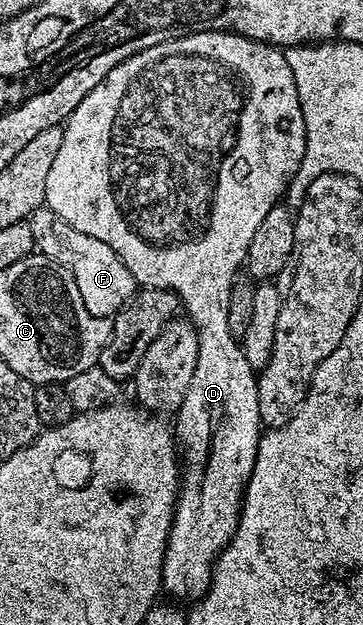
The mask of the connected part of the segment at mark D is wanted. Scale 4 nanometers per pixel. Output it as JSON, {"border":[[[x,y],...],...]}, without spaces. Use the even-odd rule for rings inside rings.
{"border":[[[193,31],[178,39],[168,39],[143,53],[127,57],[79,105],[73,110],[63,124],[63,145],[59,145],[59,154],[51,164],[51,173],[47,173],[47,193],[45,203],[49,210],[56,213],[67,225],[87,233],[87,237],[99,237],[106,245],[111,245],[115,253],[127,265],[131,277],[142,288],[158,287],[173,291],[181,298],[183,311],[197,326],[199,337],[199,365],[195,365],[195,377],[191,377],[191,389],[183,405],[175,413],[175,438],[179,444],[179,462],[181,465],[181,489],[177,492],[177,508],[173,511],[173,524],[165,550],[161,585],[164,594],[174,595],[177,599],[196,601],[209,592],[209,582],[213,579],[213,565],[237,531],[241,520],[241,504],[245,498],[245,487],[255,469],[257,446],[263,434],[263,424],[259,417],[259,393],[257,392],[257,375],[243,353],[240,342],[231,334],[231,325],[227,325],[227,309],[233,296],[233,280],[246,266],[249,257],[251,237],[255,229],[263,222],[263,217],[271,213],[273,207],[282,202],[289,190],[289,183],[295,177],[299,165],[305,156],[307,129],[303,121],[303,109],[295,85],[291,65],[285,60],[282,48],[271,43],[260,43],[248,39],[234,31]]]}

